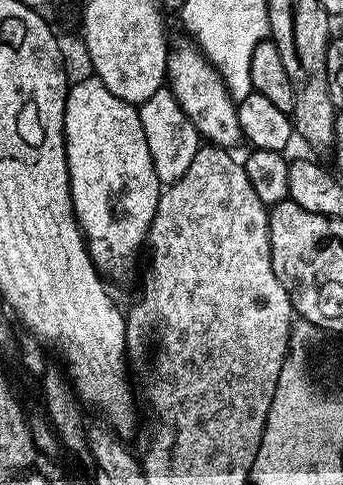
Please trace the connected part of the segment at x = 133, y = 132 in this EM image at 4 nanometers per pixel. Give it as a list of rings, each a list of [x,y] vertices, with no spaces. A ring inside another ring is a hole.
[[[89,77],[89,79],[84,79],[81,83],[71,84],[70,90],[67,92],[65,101],[64,101],[64,157],[68,164],[68,178],[70,180],[70,186],[72,189],[72,205],[73,208],[78,212],[78,222],[80,224],[80,230],[82,232],[83,238],[86,240],[86,246],[88,248],[88,258],[91,259],[93,265],[96,266],[97,272],[105,273],[104,271],[113,271],[114,274],[120,275],[124,271],[124,267],[128,267],[132,263],[132,258],[135,257],[136,254],[139,253],[140,247],[142,251],[142,244],[145,242],[148,230],[150,229],[150,225],[152,224],[152,218],[154,217],[154,213],[156,212],[156,206],[158,205],[158,201],[160,200],[160,192],[162,190],[162,184],[160,179],[156,176],[154,171],[154,161],[150,157],[150,145],[146,145],[146,133],[142,133],[142,121],[140,120],[140,112],[137,110],[135,106],[131,103],[127,103],[126,101],[122,101],[122,97],[114,97],[114,93],[110,93],[110,89],[106,89],[106,85],[102,85],[100,80],[95,77]]]

